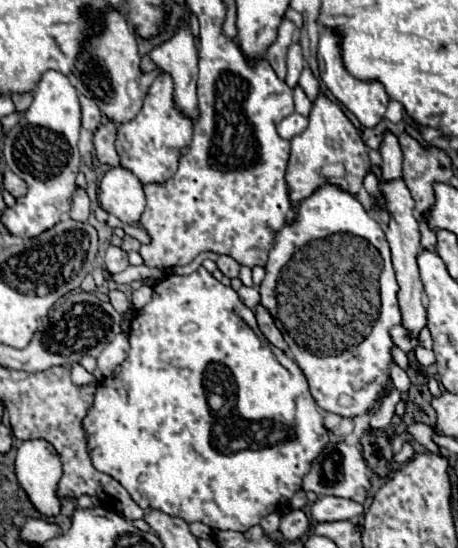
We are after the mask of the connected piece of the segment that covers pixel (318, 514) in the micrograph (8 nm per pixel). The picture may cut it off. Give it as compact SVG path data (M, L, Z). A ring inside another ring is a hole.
M321 496L311 506L311 518L315 522L333 522L333 520L353 520L363 514L363 506L355 500L345 500L337 496Z

